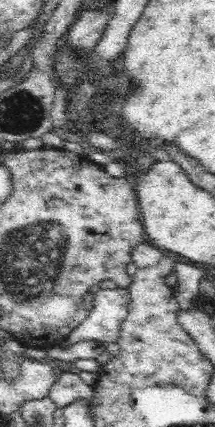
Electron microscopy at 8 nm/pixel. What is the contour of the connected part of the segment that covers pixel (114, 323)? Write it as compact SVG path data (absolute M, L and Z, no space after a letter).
M127 288L99 289L88 318L80 323L60 344L68 348L76 342L94 340L108 344L118 342L121 324L128 316L131 297Z

